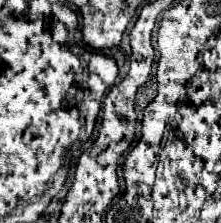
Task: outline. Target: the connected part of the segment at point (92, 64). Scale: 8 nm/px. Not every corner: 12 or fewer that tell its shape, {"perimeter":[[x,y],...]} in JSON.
{"perimeter":[[98,52],[87,62],[87,88],[101,96],[117,80],[115,60]]}

